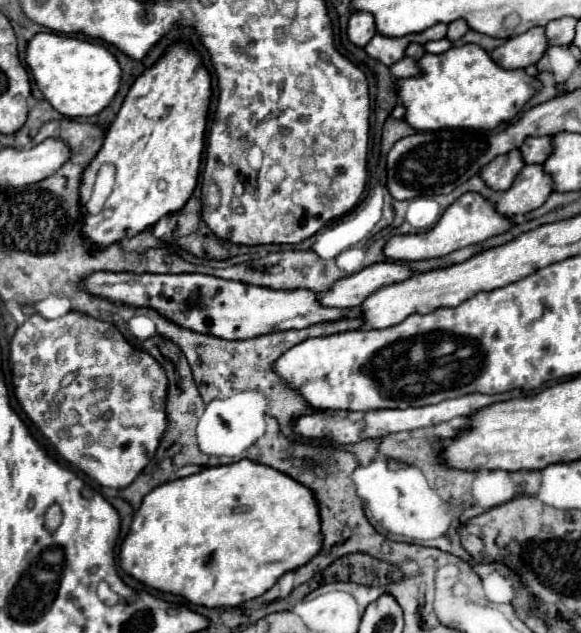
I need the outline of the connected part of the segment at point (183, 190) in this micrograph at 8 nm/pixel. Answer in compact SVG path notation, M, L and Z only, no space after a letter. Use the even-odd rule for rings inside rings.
M174 44L166 50L166 54L148 68L142 76L136 78L132 88L128 90L120 112L116 114L114 122L110 124L104 144L100 152L94 156L94 160L84 168L82 180L80 180L80 210L82 210L82 236L88 240L90 250L108 248L122 238L128 240L146 228L154 226L160 218L168 214L180 212L180 208L186 204L186 200L192 196L196 182L198 182L198 168L200 158L204 150L204 130L206 130L206 114L210 104L210 76L206 68L202 66L200 54L186 46L186 44ZM102 164L114 164L116 166L116 182L114 188L104 204L104 210L98 214L86 212L86 200L92 192L96 174Z

